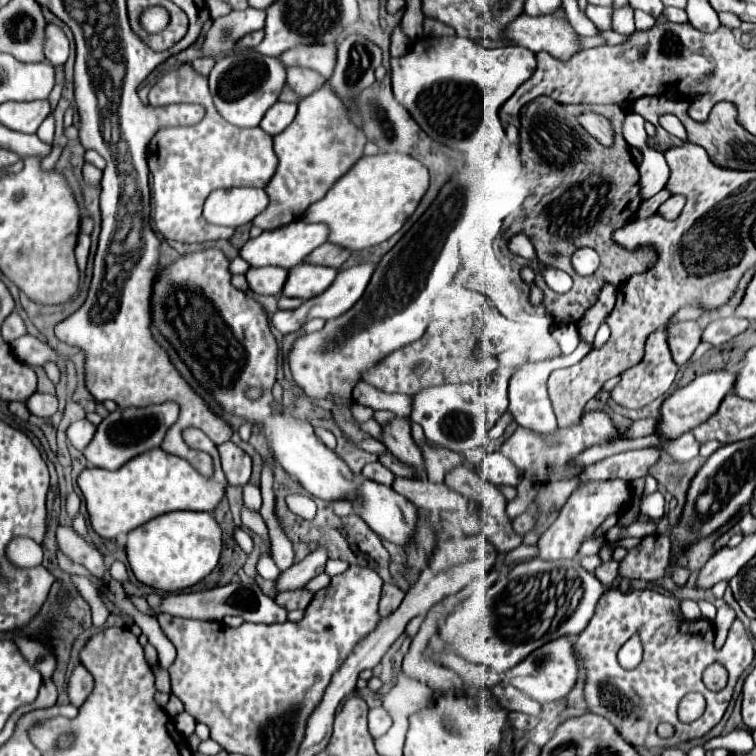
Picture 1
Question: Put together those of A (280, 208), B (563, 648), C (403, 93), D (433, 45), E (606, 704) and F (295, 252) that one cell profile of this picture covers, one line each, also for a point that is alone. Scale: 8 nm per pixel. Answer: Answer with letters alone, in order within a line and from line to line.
A
B
C D
E
F

